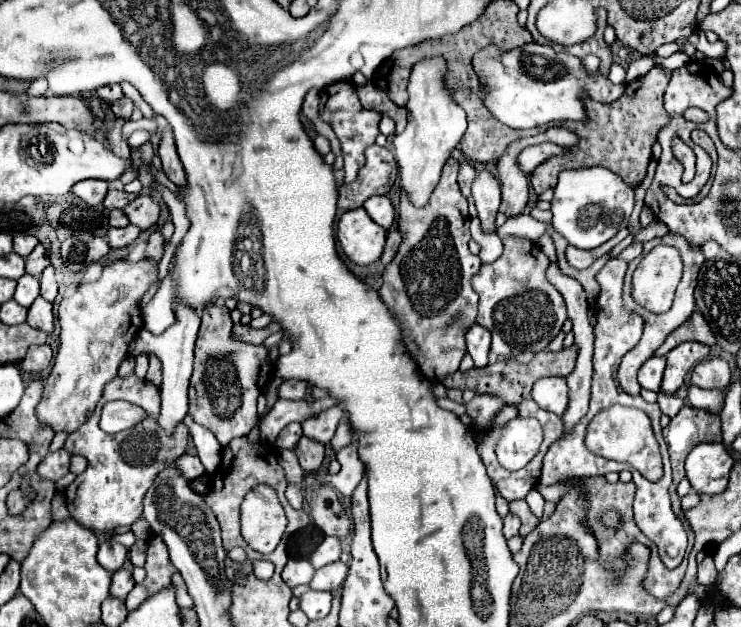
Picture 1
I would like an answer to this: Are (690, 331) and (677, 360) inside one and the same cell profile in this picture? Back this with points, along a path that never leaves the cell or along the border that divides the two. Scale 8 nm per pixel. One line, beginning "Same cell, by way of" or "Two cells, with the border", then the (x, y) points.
Two cells, with the border (665, 356), (674, 347), (686, 341), (698, 341), (698, 343), (704, 343), (704, 345), (712, 347)

